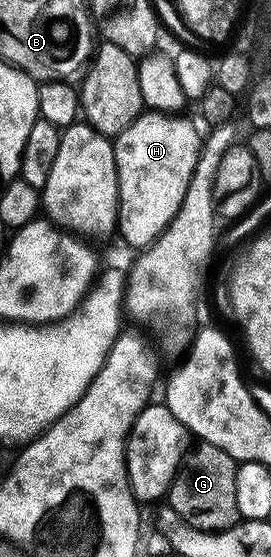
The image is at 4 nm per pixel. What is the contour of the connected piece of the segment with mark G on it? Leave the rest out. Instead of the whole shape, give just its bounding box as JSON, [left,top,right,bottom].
[166,442,240,531]

